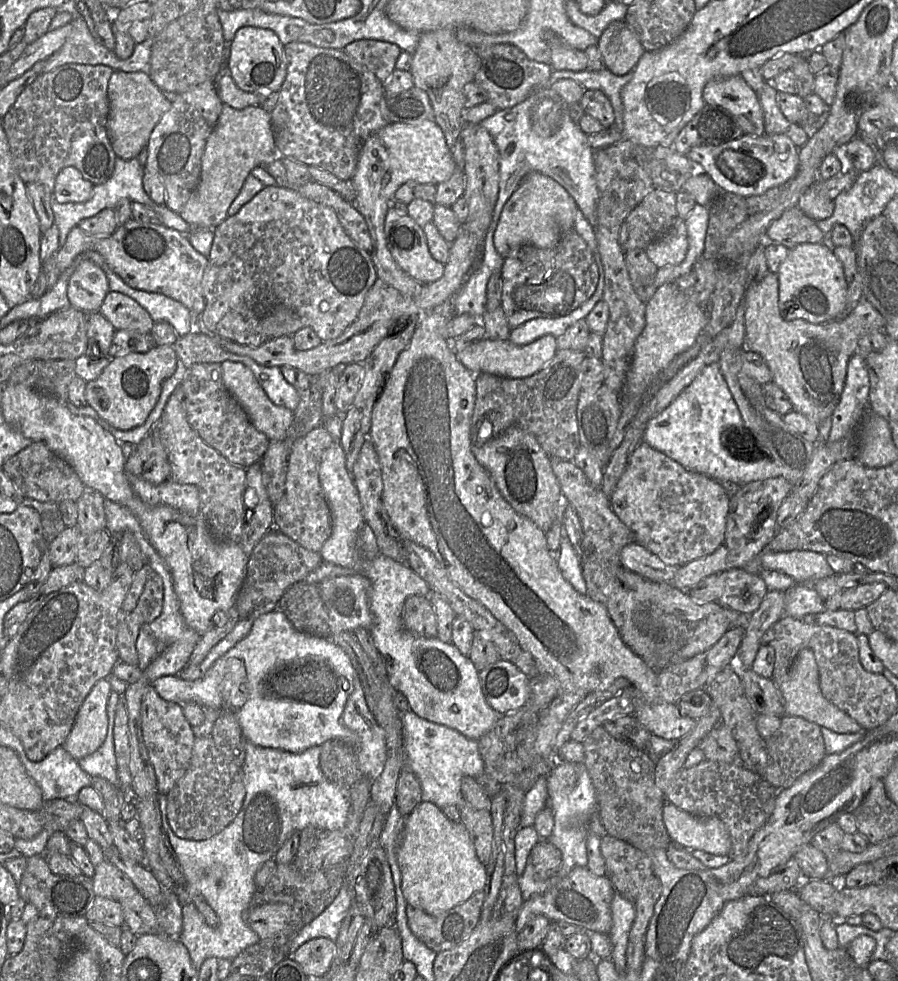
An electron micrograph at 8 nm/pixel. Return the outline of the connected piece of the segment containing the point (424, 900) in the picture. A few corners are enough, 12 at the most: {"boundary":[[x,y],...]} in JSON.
{"boundary":[[421,801],[397,861],[407,905],[433,916],[483,890],[466,827]]}

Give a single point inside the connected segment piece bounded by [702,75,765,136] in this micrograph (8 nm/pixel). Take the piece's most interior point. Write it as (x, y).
(732, 93)

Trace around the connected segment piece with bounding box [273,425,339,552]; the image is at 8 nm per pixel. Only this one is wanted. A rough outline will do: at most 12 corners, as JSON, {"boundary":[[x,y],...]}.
{"boundary":[[319,425],[289,449],[274,526],[319,552],[332,517],[319,479],[336,440]]}

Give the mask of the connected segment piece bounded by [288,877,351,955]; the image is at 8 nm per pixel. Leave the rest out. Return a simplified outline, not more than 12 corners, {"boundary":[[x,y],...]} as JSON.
{"boundary":[[343,880],[335,899],[288,943],[288,955],[310,939],[336,942],[351,906]]}

